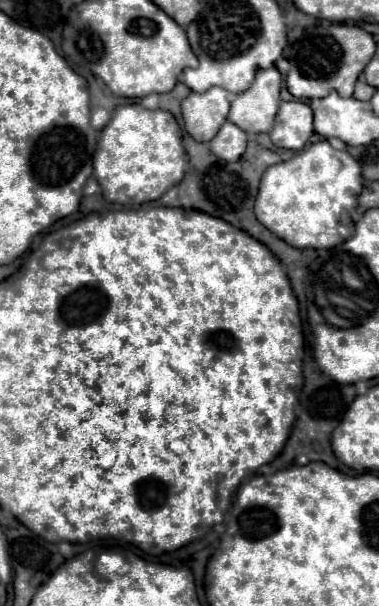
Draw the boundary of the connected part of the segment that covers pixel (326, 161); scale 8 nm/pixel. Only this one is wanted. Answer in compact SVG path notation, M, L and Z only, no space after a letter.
M328 141L314 143L300 151L296 157L272 165L266 169L260 181L254 215L274 235L298 249L330 249L352 237L352 219L348 211L354 211L362 193L362 169L358 161L344 149L334 149Z

